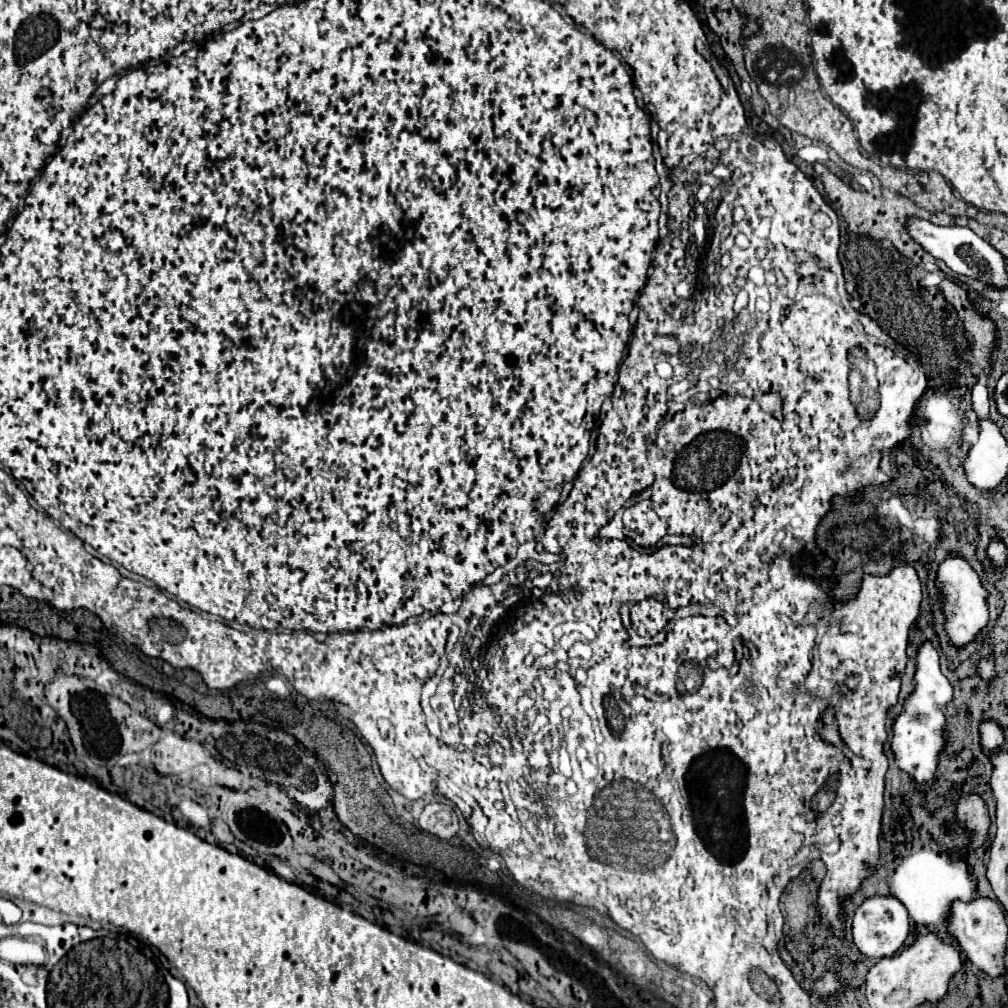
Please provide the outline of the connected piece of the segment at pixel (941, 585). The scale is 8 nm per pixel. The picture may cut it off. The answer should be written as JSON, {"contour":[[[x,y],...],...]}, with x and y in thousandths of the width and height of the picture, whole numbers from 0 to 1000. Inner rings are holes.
{"contour":[[[940,549],[938,555],[931,561],[929,566],[929,582],[935,586],[935,608],[937,608],[937,626],[944,642],[954,644],[968,636],[968,630],[980,620],[980,586],[972,576],[972,570],[962,563],[962,559],[948,551]]]}

